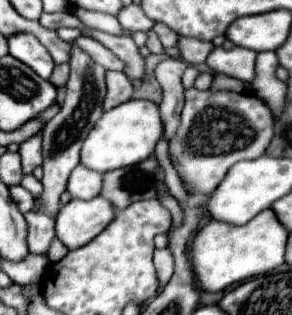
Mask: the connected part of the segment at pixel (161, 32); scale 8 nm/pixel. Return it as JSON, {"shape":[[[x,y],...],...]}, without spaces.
{"shape":[[[156,23],[156,25],[154,25],[154,31],[158,33],[158,37],[160,37],[160,41],[162,41],[162,45],[164,45],[164,47],[174,47],[174,45],[176,45],[178,35],[176,35],[172,29],[168,29],[166,25]]]}

